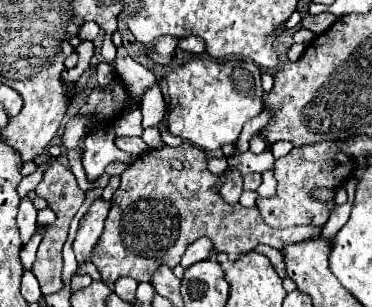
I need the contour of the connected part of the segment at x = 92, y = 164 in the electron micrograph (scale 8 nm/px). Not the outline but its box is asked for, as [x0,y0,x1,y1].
[83,129,138,183]

